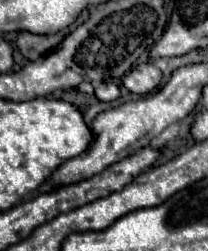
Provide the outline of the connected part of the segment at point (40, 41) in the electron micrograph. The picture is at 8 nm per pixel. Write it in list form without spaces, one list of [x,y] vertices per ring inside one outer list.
[[[24,30],[18,34],[16,44],[18,44],[24,58],[36,60],[36,58],[44,56],[48,50],[56,48],[64,40],[66,34],[68,34],[68,30],[60,30],[56,34],[32,34],[32,32]]]

